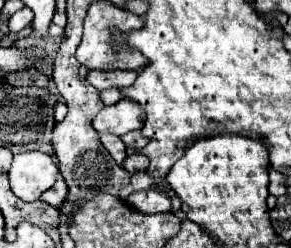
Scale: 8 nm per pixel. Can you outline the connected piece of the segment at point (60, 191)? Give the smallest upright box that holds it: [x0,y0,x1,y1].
[41,178,67,208]

